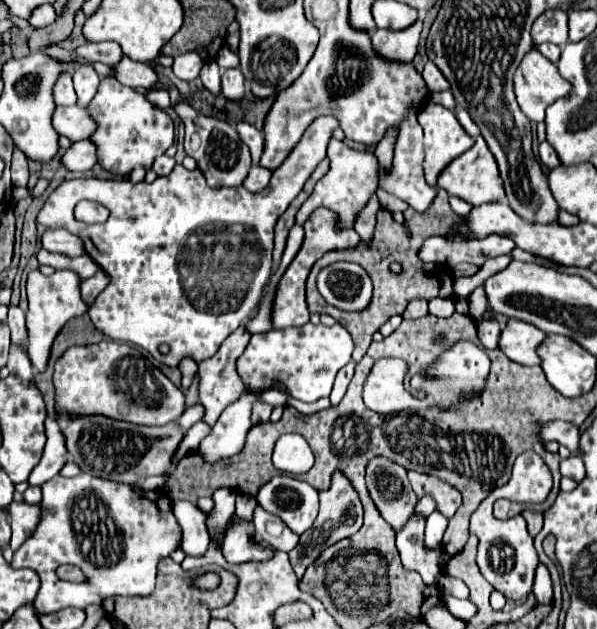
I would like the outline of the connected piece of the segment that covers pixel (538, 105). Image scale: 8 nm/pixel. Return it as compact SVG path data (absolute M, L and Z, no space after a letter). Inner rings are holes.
M532 48L518 64L514 74L514 94L520 110L532 122L542 122L544 110L568 92L570 82L566 82L558 74L556 64L544 58L536 48Z

